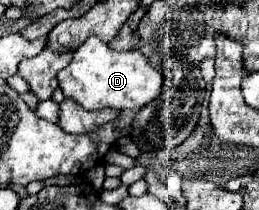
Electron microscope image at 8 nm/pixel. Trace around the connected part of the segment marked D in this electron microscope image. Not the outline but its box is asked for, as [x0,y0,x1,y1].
[59,36,163,110]

